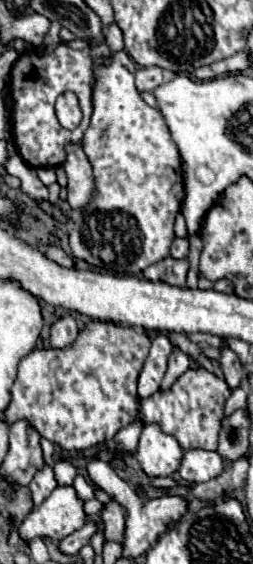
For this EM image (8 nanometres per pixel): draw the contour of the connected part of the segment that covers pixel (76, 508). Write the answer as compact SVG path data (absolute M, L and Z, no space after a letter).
M56 487L40 507L30 511L18 533L26 543L32 543L38 537L62 541L70 533L78 531L84 523L86 515L76 491L72 487Z

